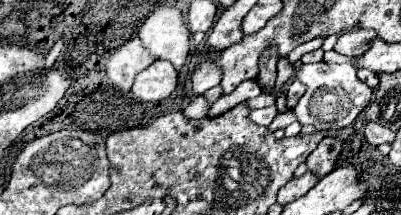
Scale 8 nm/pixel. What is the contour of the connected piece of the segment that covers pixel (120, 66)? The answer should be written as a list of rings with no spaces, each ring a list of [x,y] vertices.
[[[131,38],[109,56],[105,72],[117,88],[129,92],[135,74],[145,70],[151,62],[155,62],[155,58],[141,46],[139,38]]]

